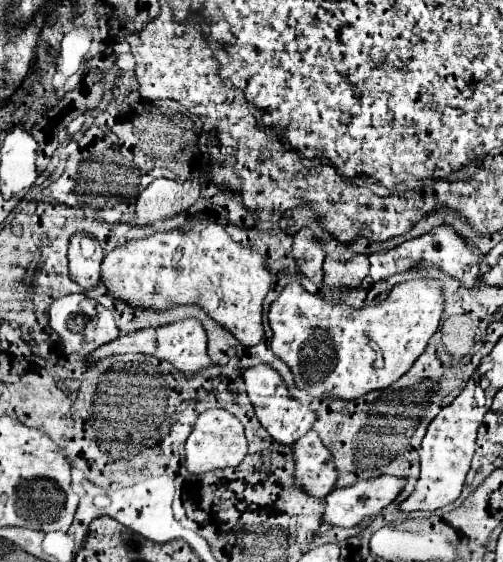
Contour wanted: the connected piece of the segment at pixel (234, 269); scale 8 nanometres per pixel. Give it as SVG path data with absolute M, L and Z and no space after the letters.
M188 219L184 227L170 233L156 233L140 241L118 245L102 261L102 283L112 299L124 301L134 309L168 311L178 305L198 305L208 317L232 333L244 347L260 343L262 331L262 301L270 289L270 273L264 267L262 255L252 247L242 247L232 241L226 229L214 221Z

